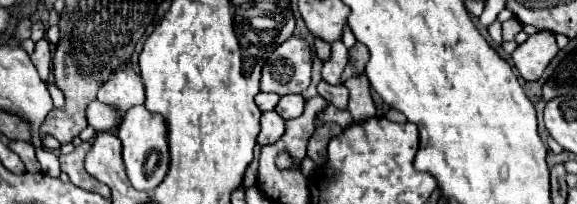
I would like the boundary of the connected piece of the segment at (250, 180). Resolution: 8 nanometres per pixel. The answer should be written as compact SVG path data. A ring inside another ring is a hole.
M257 145L257 149L255 149L255 159L251 161L251 165L249 165L247 171L245 171L245 181L243 181L245 187L255 187L255 181L257 181L257 161L259 161L259 151L261 151L261 145Z

